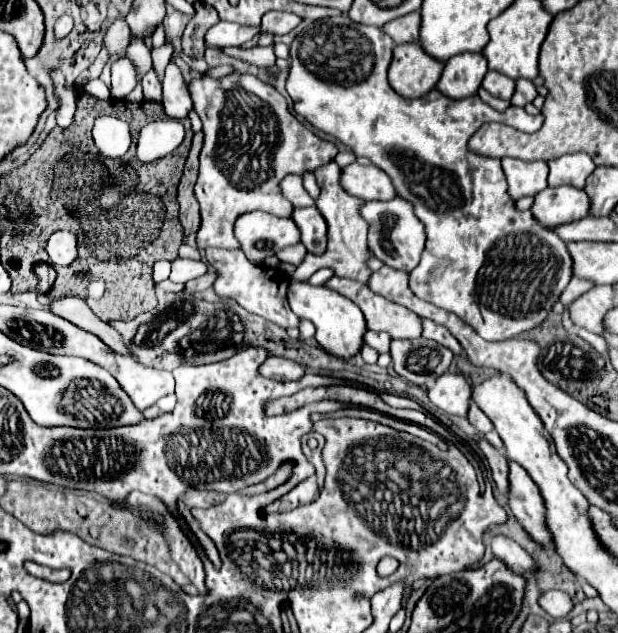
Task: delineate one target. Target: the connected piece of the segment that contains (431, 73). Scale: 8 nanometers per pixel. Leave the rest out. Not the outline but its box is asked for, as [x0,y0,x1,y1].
[389,43,443,99]

